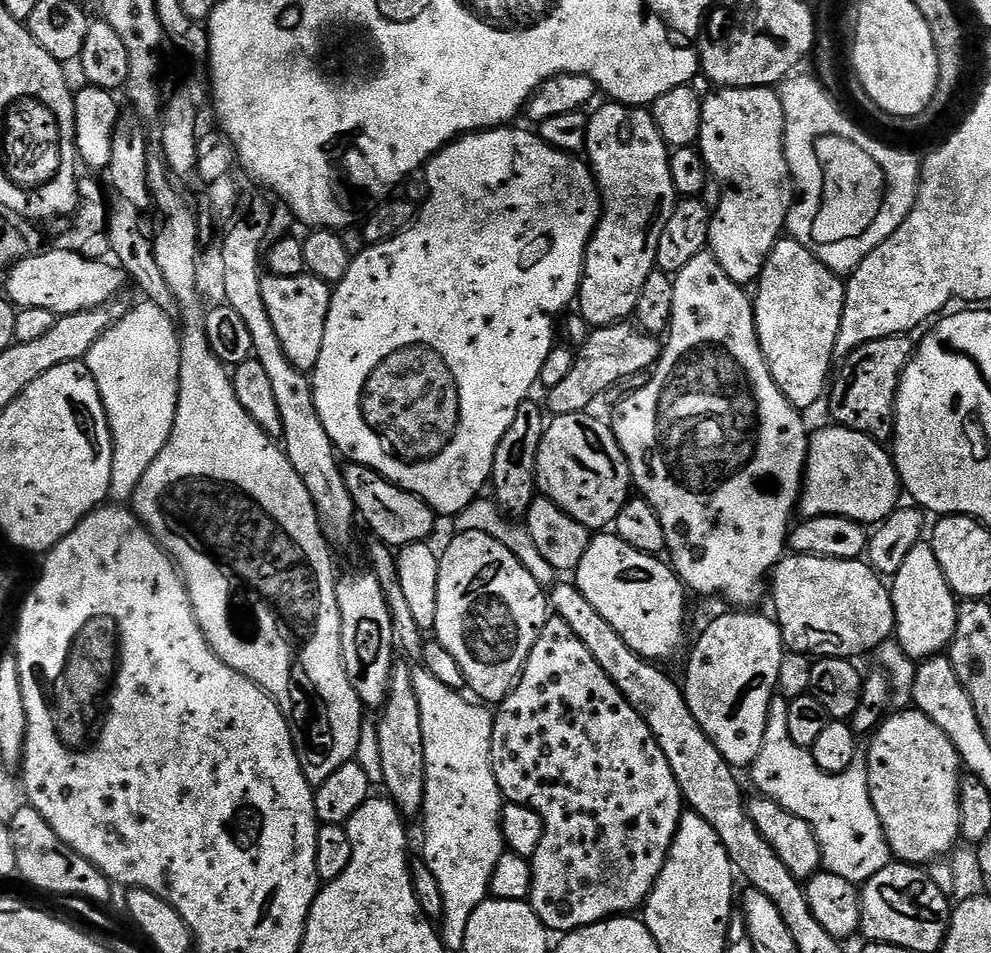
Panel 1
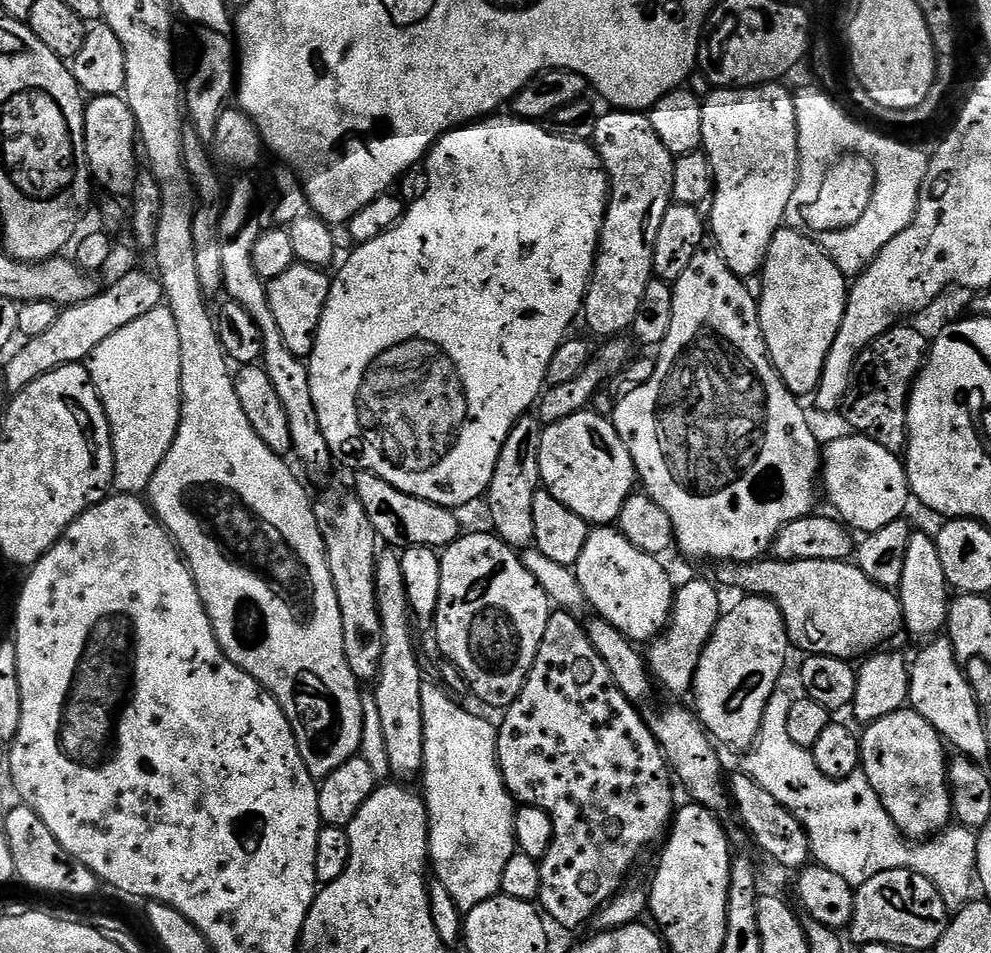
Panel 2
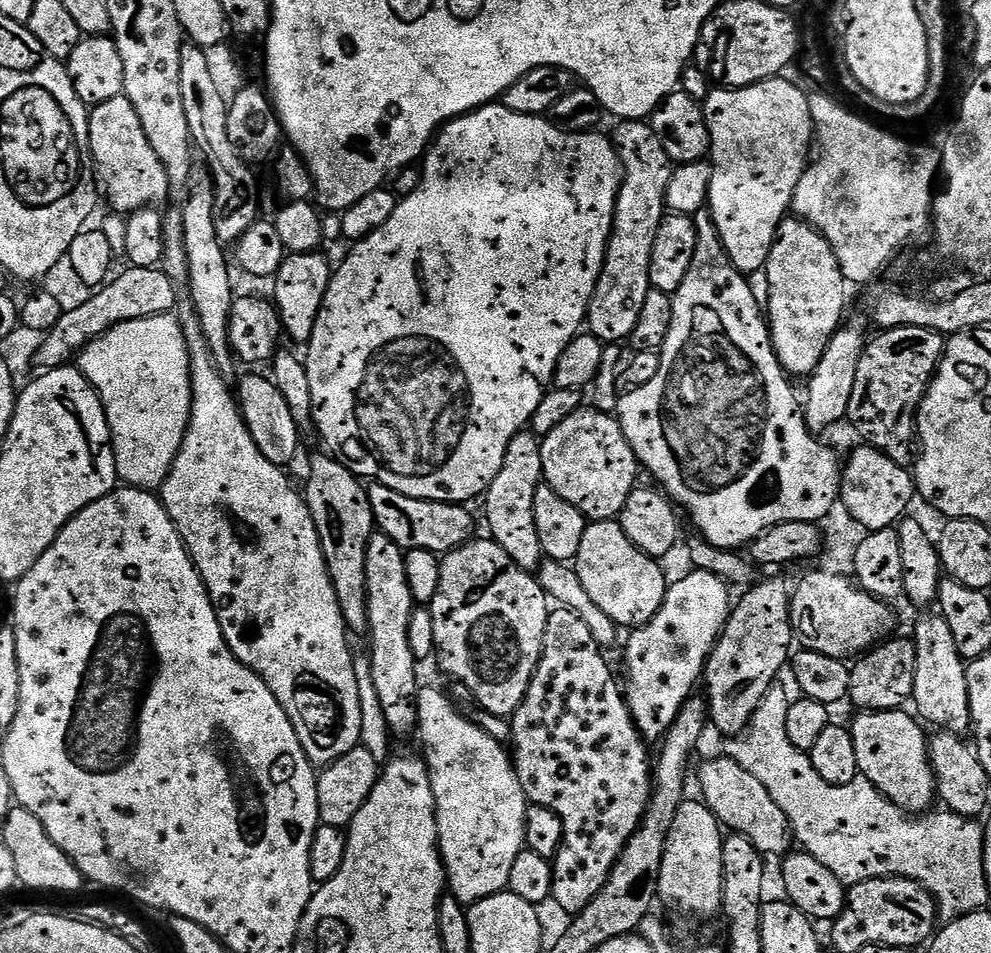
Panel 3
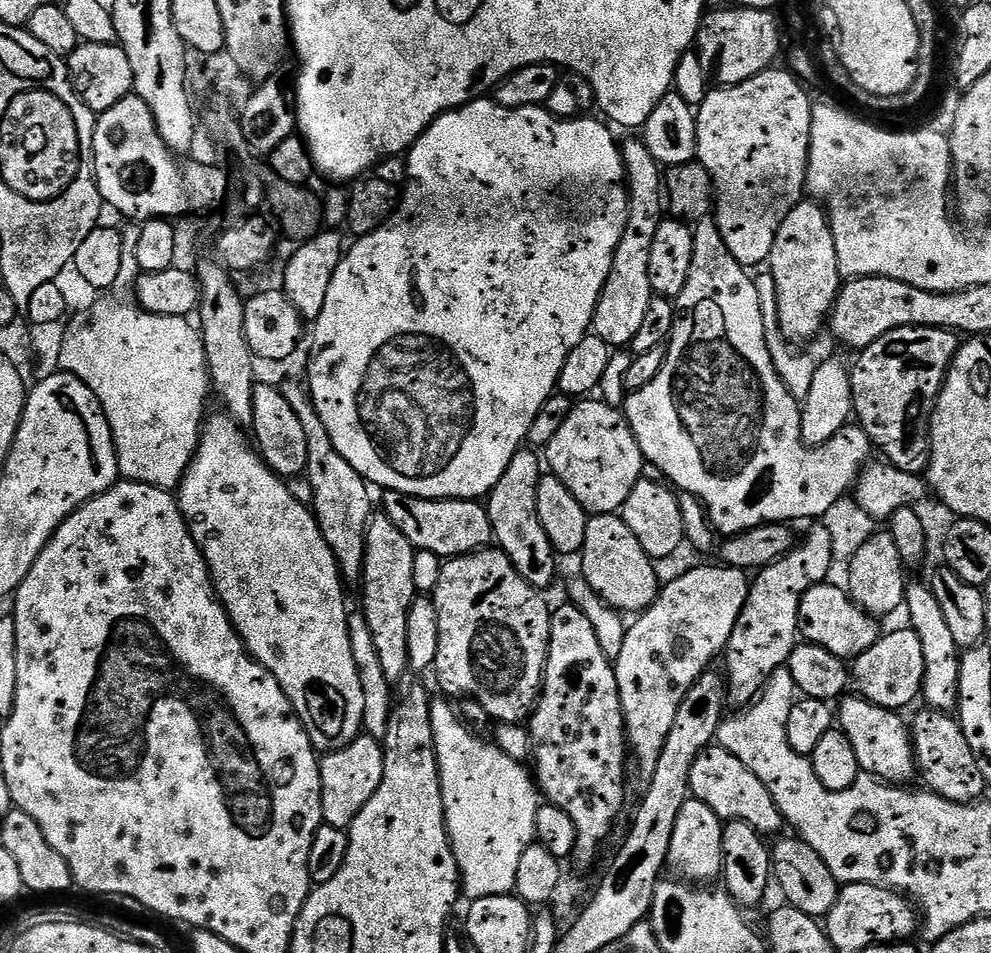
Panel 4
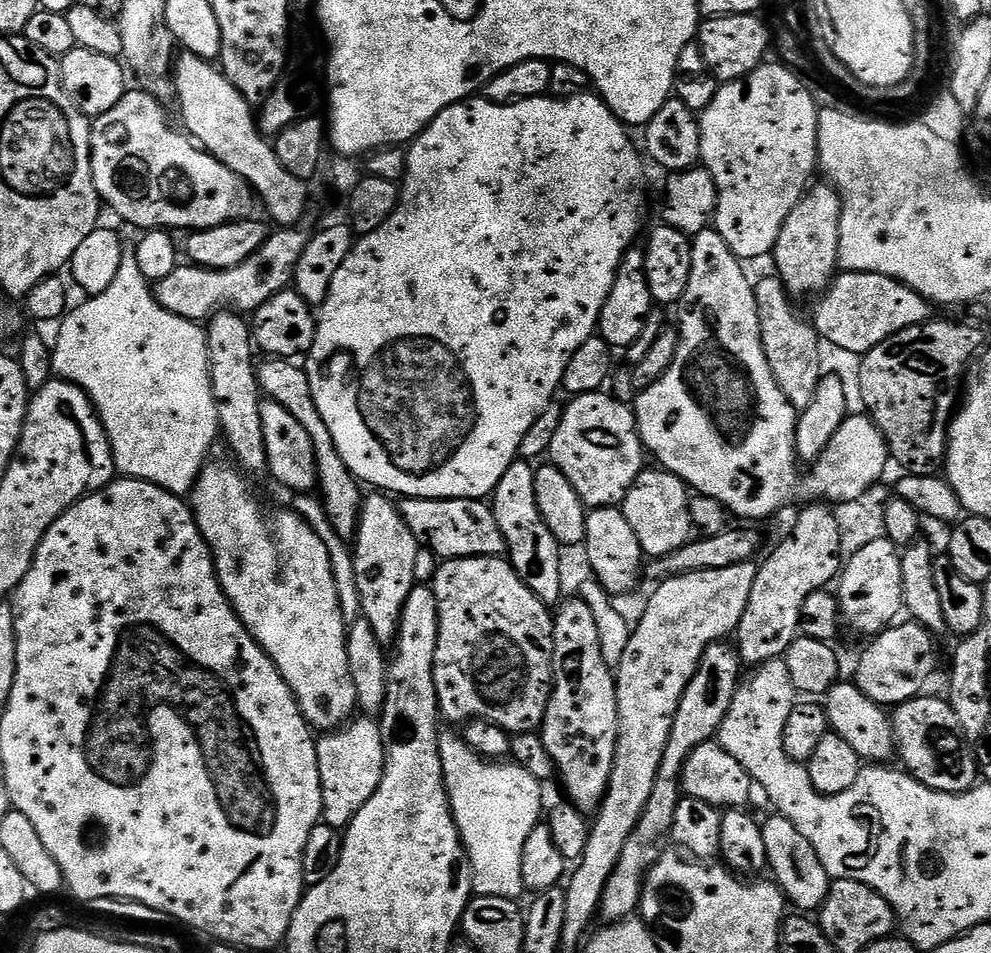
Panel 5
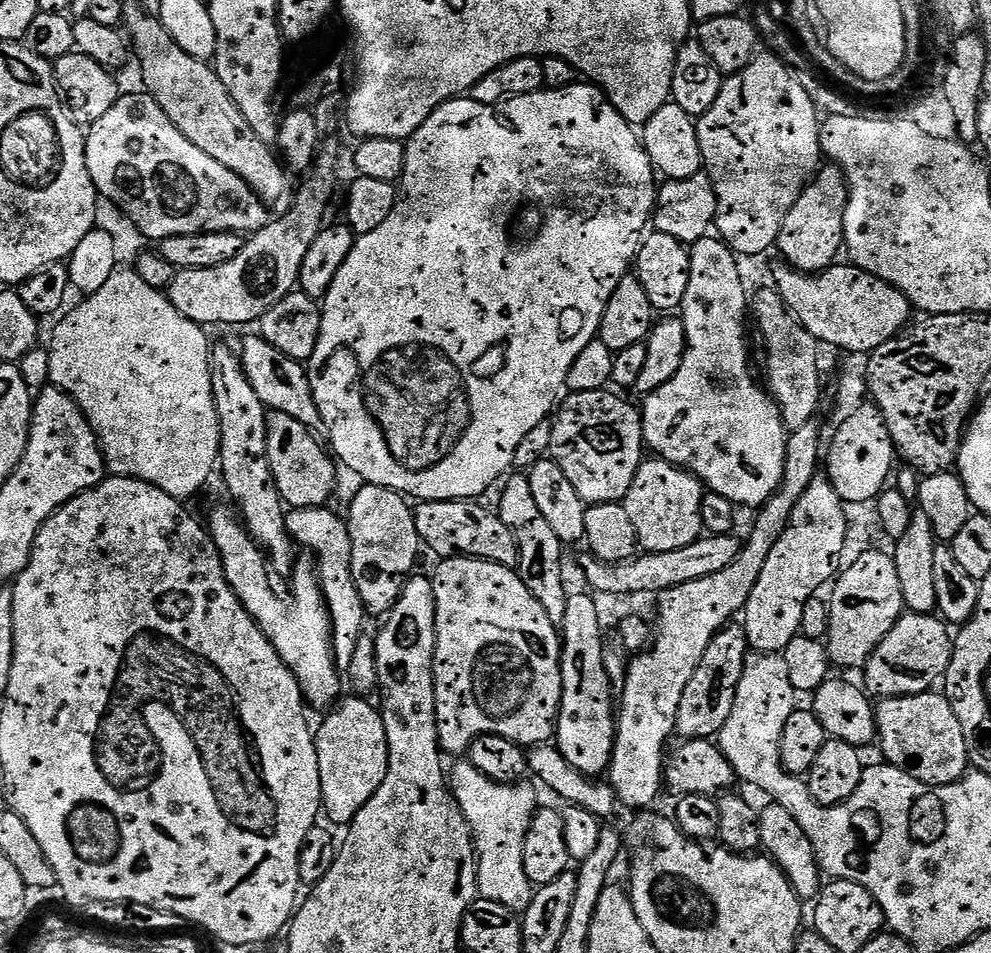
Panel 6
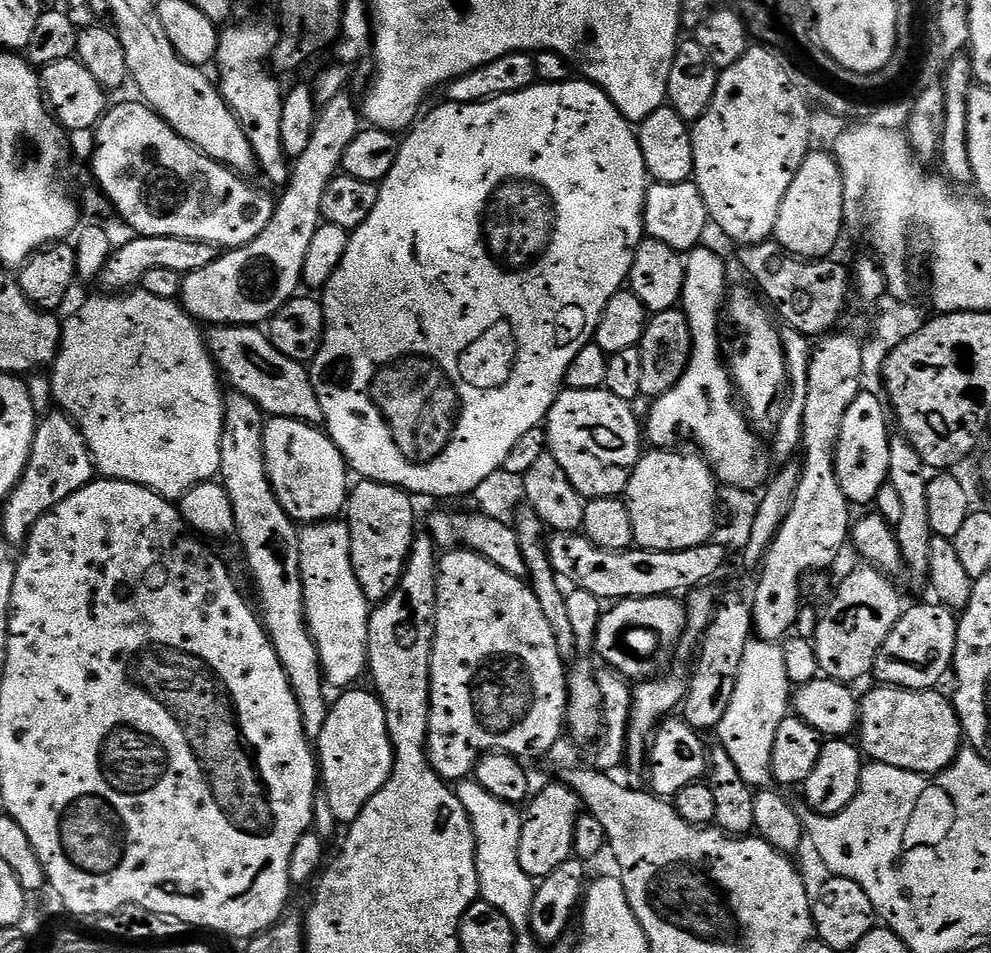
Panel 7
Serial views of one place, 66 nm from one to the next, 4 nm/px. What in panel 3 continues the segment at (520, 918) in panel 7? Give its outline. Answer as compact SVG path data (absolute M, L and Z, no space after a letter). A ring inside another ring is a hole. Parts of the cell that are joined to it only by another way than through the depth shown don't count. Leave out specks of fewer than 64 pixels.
M421 687L416 697L416 718L418 721L418 737L424 743L423 759L428 765L428 773L430 774L430 782L434 790L434 798L436 799L436 817L438 818L438 838L440 839L440 857L444 860L444 875L446 877L447 887L450 889L451 895L458 898L458 902L462 902L465 906L471 906L478 903L482 898L490 898L494 894L505 891L510 882L510 869L514 866L514 858L518 858L520 852L525 851L524 835L526 834L526 816L529 810L529 802L526 794L522 790L522 786L518 782L518 774L516 768L512 765L512 757L509 749L505 745L498 743L494 738L490 738L490 734L486 734L486 730L482 730L477 726L475 719L463 716L442 693L436 688Z

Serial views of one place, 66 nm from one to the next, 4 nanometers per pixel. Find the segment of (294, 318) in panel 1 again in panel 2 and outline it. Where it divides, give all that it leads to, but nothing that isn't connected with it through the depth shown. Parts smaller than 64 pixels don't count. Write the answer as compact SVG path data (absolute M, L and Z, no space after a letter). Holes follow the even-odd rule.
M295 263L286 274L278 274L278 278L267 281L268 297L270 298L270 310L274 310L274 319L278 321L278 330L282 330L282 338L286 338L286 346L294 355L307 358L312 355L316 345L316 335L318 334L318 322L322 318L322 310L328 301L330 286L332 285L329 273L319 268L312 268L308 264Z

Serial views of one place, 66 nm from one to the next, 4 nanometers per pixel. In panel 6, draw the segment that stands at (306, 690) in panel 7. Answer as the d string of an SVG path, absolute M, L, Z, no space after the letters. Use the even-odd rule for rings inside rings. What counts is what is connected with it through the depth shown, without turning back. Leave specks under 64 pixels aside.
M220 344L211 349L212 385L214 386L214 406L218 410L220 427L219 475L224 475L224 484L232 495L231 503L238 509L238 515L253 540L260 546L271 571L277 577L291 577L298 559L298 544L293 540L286 526L286 505L280 497L274 474L270 470L268 457L268 417L269 409L264 407L262 398L254 394L250 384L248 369L240 361L239 351L228 344Z

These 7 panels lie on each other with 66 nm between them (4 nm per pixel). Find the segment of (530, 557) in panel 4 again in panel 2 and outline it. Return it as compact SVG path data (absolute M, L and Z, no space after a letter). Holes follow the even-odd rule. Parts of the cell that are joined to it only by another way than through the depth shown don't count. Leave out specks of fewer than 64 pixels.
M525 414L512 429L502 446L502 454L498 454L498 466L494 470L494 478L486 493L488 500L488 516L492 519L491 527L495 535L505 544L517 550L524 550L534 541L534 494L541 491L540 482L540 443L544 428L535 415Z

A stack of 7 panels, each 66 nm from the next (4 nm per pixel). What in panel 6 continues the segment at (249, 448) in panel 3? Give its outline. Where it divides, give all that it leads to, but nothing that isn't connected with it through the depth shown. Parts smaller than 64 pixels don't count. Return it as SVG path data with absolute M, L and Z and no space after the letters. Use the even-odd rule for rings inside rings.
M231 507L228 508L214 509L212 524L210 523L212 541L222 558L226 582L230 582L242 606L252 615L252 621L272 643L284 665L294 674L305 701L311 707L313 704L316 708L324 708L323 710L331 709L341 699L342 672L336 666L336 655L332 653L332 619L324 600L324 592L320 588L320 574L313 557L304 554L297 559L290 577L292 600L283 600L272 589L270 565L260 551L259 544L244 527L239 515Z

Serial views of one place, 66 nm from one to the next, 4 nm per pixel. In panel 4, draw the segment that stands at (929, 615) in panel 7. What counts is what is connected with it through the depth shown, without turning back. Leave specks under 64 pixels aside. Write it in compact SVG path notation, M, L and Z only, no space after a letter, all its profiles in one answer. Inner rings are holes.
M911 626L897 632L885 631L870 650L866 650L850 664L850 680L855 691L872 704L893 710L904 710L912 699L921 695L924 687L924 659L922 642Z

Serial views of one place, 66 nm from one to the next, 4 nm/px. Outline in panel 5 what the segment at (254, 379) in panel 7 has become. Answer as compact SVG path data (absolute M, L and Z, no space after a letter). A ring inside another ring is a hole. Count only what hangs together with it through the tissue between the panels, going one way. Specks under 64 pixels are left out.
M268 358L259 365L258 377L263 395L267 399L278 402L298 422L302 422L302 430L310 434L310 442L314 446L316 455L316 477L318 492L324 502L324 509L334 526L334 530L344 541L348 542L355 537L356 527L360 525L360 506L362 503L361 481L357 480L352 472L342 462L342 454L338 454L338 446L334 446L334 438L330 438L330 430L326 430L326 422L322 422L322 414L318 414L318 406L314 406L314 398L310 390L308 373L299 363L288 358Z

